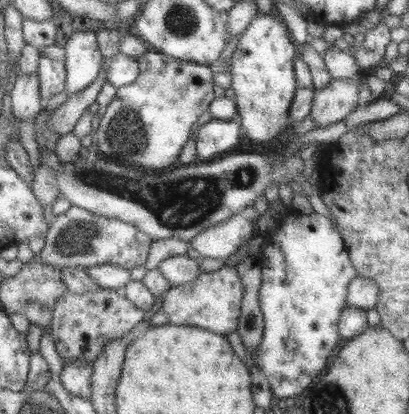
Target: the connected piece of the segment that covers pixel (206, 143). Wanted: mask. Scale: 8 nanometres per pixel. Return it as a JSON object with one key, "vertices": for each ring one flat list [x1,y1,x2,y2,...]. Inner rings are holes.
{"vertices":[[237,118,211,119,197,132,196,150,198,161,213,160,215,156,229,154,240,141,242,127]]}

